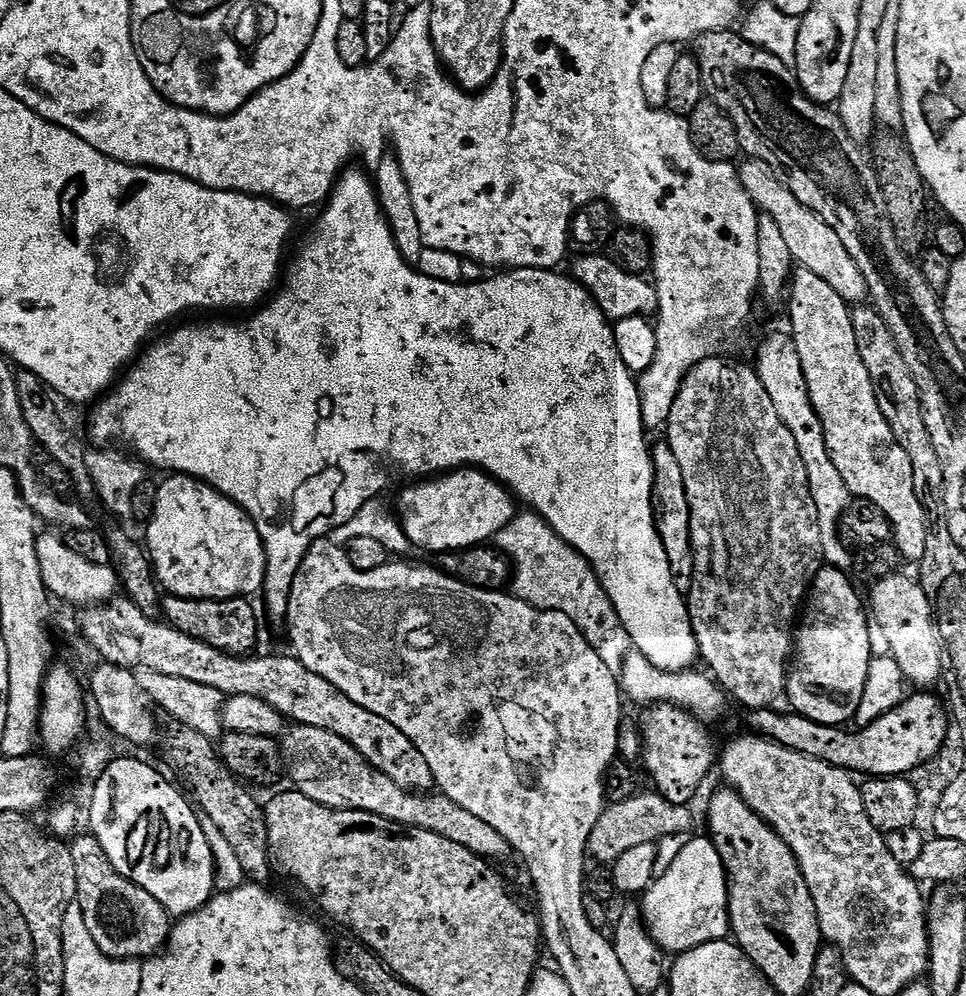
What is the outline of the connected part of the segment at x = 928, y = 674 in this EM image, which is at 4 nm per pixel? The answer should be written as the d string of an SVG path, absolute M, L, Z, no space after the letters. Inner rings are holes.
M900 575L882 576L871 585L870 616L878 632L880 627L888 643L887 651L898 662L905 681L909 685L917 684L917 689L924 690L939 678L944 664L946 668L946 649L936 626L934 605L924 593L924 587L913 577L911 580Z

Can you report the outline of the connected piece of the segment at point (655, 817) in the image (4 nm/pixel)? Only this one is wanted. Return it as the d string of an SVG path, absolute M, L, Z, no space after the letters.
M655 790L639 792L617 804L609 803L588 839L588 856L596 859L597 865L610 866L618 858L622 858L626 850L647 844L658 845L668 835L684 836L691 833L692 810L686 804L671 804Z

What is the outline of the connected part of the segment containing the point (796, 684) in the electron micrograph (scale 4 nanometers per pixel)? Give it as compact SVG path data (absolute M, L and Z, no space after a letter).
M821 567L812 580L812 587L806 597L806 607L794 636L795 655L790 660L786 700L792 703L791 711L795 715L805 716L816 724L844 726L847 725L847 720L856 720L856 711L866 690L870 662L874 659L870 616L866 611L865 601L864 604L860 601L855 586L848 581L848 575L847 571L838 568Z

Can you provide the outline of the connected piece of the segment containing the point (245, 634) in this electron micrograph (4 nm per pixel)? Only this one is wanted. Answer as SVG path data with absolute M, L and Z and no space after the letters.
M168 594L162 600L162 616L173 628L182 630L182 634L198 638L198 642L206 642L206 646L214 646L214 650L222 650L228 656L247 657L260 636L260 620L252 603L248 598L199 600Z

